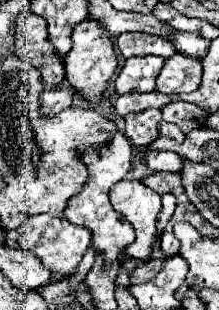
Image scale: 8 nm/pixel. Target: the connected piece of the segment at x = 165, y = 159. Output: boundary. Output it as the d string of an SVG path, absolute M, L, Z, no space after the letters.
M147 151L143 163L153 171L179 171L183 167L183 159L173 151Z

